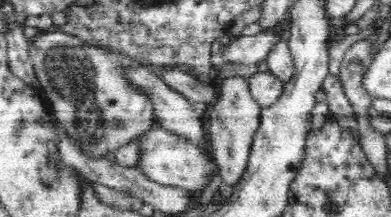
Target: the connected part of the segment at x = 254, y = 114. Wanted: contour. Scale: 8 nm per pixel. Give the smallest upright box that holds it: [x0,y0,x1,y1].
[209,76,261,185]

